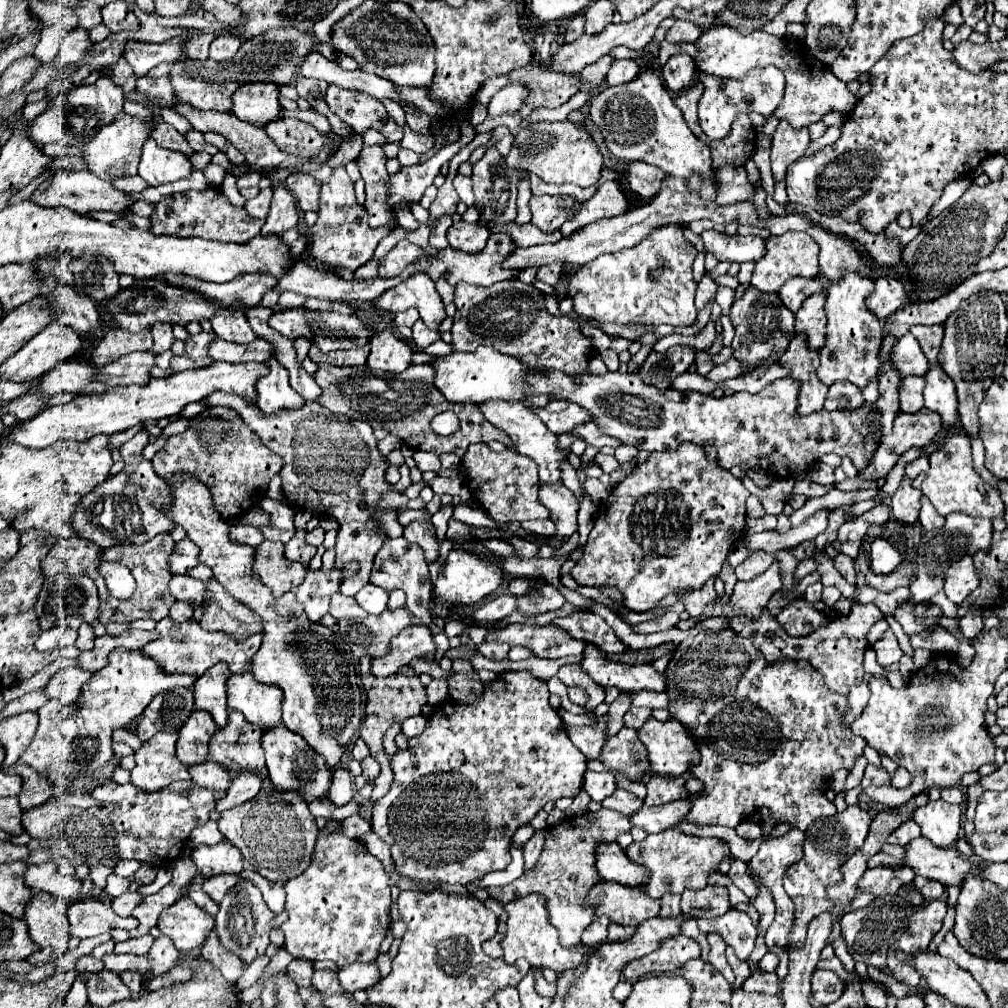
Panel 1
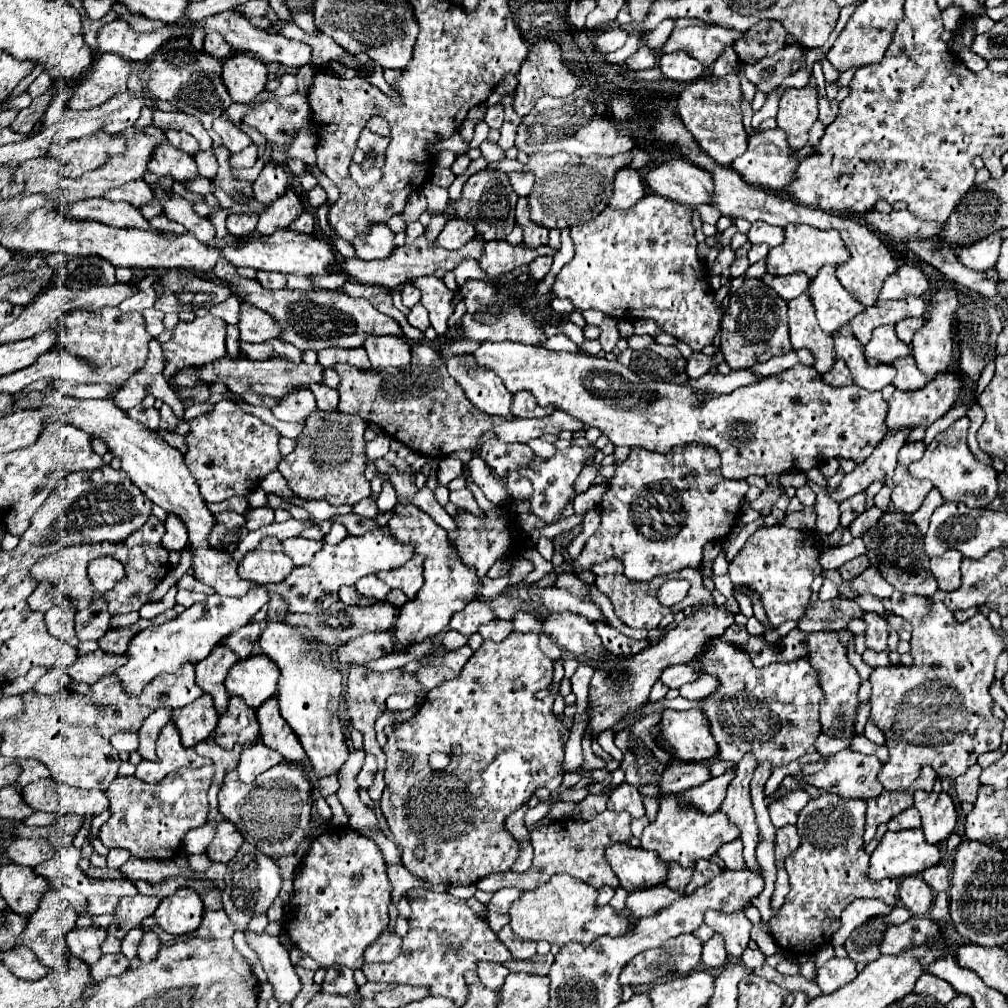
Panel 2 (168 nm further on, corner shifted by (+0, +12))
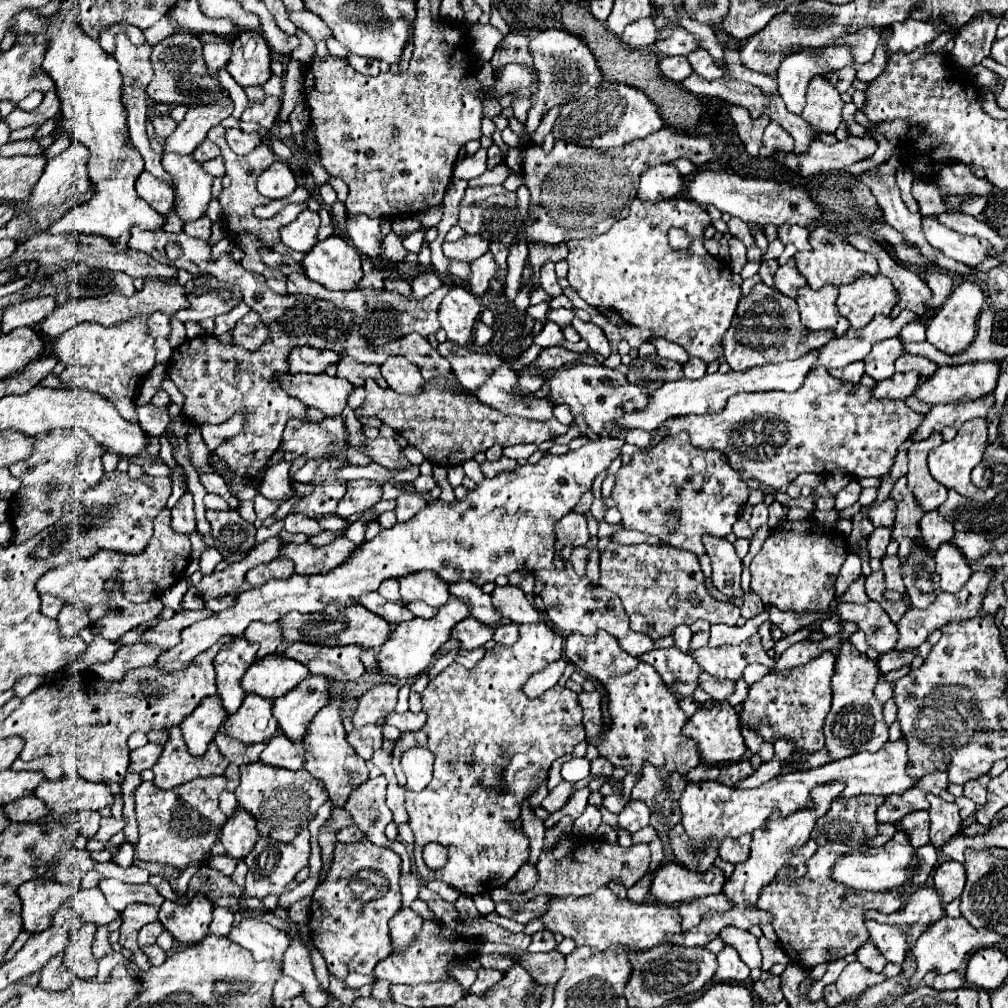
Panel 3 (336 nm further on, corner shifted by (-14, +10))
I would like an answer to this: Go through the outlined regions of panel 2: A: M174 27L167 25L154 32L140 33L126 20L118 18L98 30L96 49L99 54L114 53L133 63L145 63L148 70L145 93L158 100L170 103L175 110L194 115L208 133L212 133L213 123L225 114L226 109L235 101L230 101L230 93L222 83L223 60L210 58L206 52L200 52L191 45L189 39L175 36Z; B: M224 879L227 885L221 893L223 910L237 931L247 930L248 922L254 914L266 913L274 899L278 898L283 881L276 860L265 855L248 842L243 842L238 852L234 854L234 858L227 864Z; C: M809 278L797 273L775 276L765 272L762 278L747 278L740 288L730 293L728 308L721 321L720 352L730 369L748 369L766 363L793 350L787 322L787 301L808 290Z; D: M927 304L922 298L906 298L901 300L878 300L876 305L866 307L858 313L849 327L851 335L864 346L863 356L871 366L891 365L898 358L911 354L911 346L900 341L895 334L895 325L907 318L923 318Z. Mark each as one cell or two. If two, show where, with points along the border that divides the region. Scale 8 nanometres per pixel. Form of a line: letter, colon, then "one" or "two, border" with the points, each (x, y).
A: two, border (175, 36), (164, 42), (145, 64)
B: one
C: two, border (762, 278), (761, 280), (766, 285), (770, 286), (786, 301)
D: two, border (894, 326), (878, 326), (871, 333), (869, 341), (865, 346)

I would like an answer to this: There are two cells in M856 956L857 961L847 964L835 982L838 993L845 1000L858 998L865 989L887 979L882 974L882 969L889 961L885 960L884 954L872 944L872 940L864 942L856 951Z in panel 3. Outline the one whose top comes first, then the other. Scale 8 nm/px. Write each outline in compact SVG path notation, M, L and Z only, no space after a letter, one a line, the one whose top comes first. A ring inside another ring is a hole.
M872 940L864 942L864 945L856 951L856 956L858 957L857 961L873 973L881 973L885 965L889 963L885 960L884 954L877 950L876 945L872 944Z
M854 961L845 966L835 985L840 996L845 1000L850 1000L850 998L858 998L865 989L869 989L885 979L887 977L882 972L869 972L868 968L865 968L860 962Z

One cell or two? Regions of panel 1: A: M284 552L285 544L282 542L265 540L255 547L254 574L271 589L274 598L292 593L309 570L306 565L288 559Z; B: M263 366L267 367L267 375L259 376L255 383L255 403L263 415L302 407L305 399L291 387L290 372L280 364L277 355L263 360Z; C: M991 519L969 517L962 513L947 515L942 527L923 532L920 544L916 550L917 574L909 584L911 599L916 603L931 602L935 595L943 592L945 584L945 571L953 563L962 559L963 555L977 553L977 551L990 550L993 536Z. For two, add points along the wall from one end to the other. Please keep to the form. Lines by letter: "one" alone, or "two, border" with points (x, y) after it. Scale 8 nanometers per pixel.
A: one
B: one
C: one

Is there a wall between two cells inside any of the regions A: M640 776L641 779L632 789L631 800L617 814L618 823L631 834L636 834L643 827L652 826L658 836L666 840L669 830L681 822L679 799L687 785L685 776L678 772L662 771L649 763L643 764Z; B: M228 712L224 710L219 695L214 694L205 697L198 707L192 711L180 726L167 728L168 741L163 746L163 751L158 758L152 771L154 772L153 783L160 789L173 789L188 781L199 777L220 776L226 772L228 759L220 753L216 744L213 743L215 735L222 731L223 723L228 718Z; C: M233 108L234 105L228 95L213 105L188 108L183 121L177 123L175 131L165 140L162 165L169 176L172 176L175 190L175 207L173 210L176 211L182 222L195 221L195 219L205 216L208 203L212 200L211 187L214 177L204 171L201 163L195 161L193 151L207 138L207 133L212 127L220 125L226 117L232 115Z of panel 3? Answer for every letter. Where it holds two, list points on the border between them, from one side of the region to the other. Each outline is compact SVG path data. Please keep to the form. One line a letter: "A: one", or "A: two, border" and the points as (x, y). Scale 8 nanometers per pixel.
A: two, border (631, 799), (639, 799), (649, 808), (649, 825)
B: two, border (180, 726), (179, 729), (183, 741), (191, 754), (202, 754), (212, 741)
C: two, border (164, 154), (166, 152), (192, 154)

